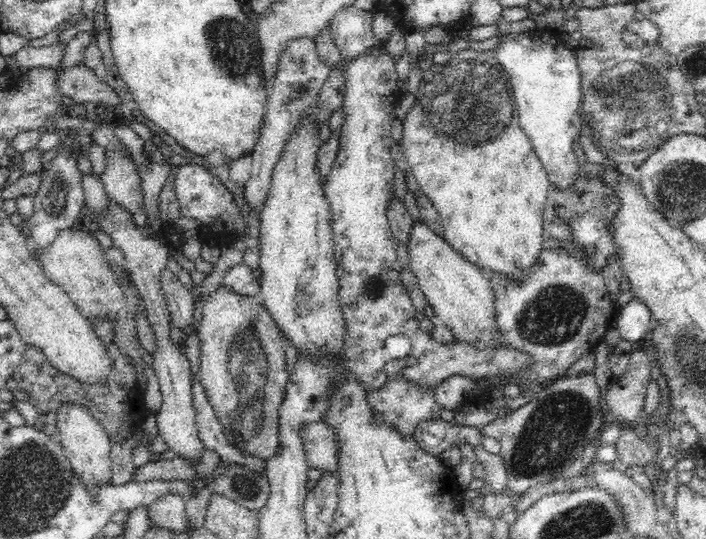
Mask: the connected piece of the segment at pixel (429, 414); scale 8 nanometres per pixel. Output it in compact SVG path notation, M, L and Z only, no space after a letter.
M403 378L387 381L381 390L374 390L368 396L368 404L372 405L373 422L375 424L394 426L394 429L401 434L402 438L413 436L414 428L416 428L418 422L438 418L440 411L443 409L436 401L435 389L423 388L423 386L403 380Z

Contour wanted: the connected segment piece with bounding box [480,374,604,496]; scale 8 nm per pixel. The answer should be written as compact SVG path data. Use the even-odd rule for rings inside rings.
M594 374L562 376L546 385L528 404L516 412L493 420L480 428L482 436L492 436L501 444L500 454L507 468L503 494L524 494L536 484L546 484L569 473L572 464L582 456L582 450L600 436L603 410L600 410L600 388Z

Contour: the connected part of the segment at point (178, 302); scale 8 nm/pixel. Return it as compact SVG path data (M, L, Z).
M164 268L160 273L160 284L167 298L173 325L176 328L187 329L192 324L194 312L194 297L178 279L178 274L170 268Z

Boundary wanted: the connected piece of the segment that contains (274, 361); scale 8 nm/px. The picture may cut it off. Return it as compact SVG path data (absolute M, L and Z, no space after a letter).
M216 286L202 306L202 320L197 333L200 339L200 379L208 402L221 422L226 440L242 453L266 460L278 452L279 406L286 379L286 353L280 342L280 328L258 296L244 296L225 286Z

